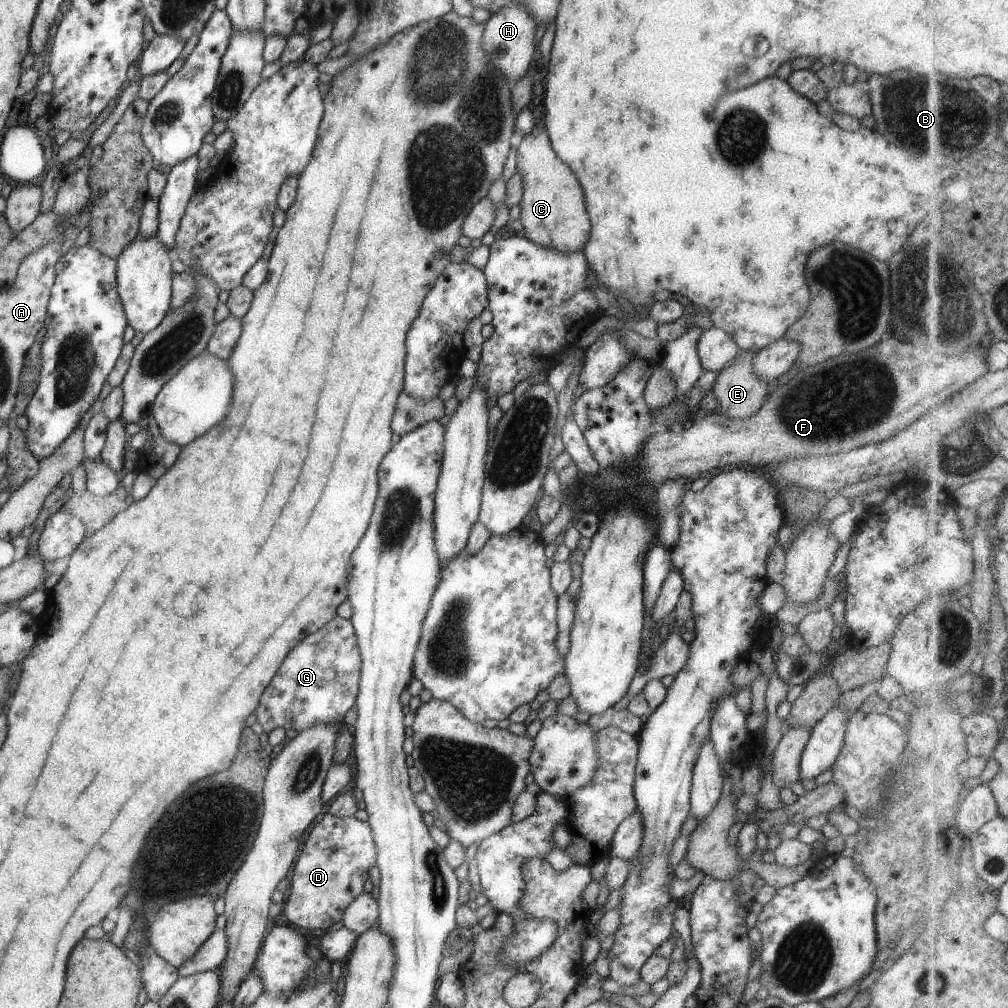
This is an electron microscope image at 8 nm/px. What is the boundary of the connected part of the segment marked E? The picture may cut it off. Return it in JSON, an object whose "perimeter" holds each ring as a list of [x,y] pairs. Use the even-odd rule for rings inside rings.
{"perimeter":[[[739,350],[732,363],[721,369],[711,388],[715,400],[717,400],[716,411],[725,414],[729,418],[744,419],[751,416],[768,396],[767,383],[761,382],[753,374],[753,356],[755,352],[749,350]]]}

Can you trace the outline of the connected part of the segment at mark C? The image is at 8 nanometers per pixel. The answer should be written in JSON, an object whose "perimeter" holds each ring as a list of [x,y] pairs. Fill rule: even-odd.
{"perimeter":[[[543,125],[534,126],[529,134],[518,140],[513,151],[516,154],[516,171],[522,175],[524,185],[519,202],[519,220],[526,240],[555,249],[560,254],[582,251],[590,234],[584,193],[571,170],[557,159]]]}

